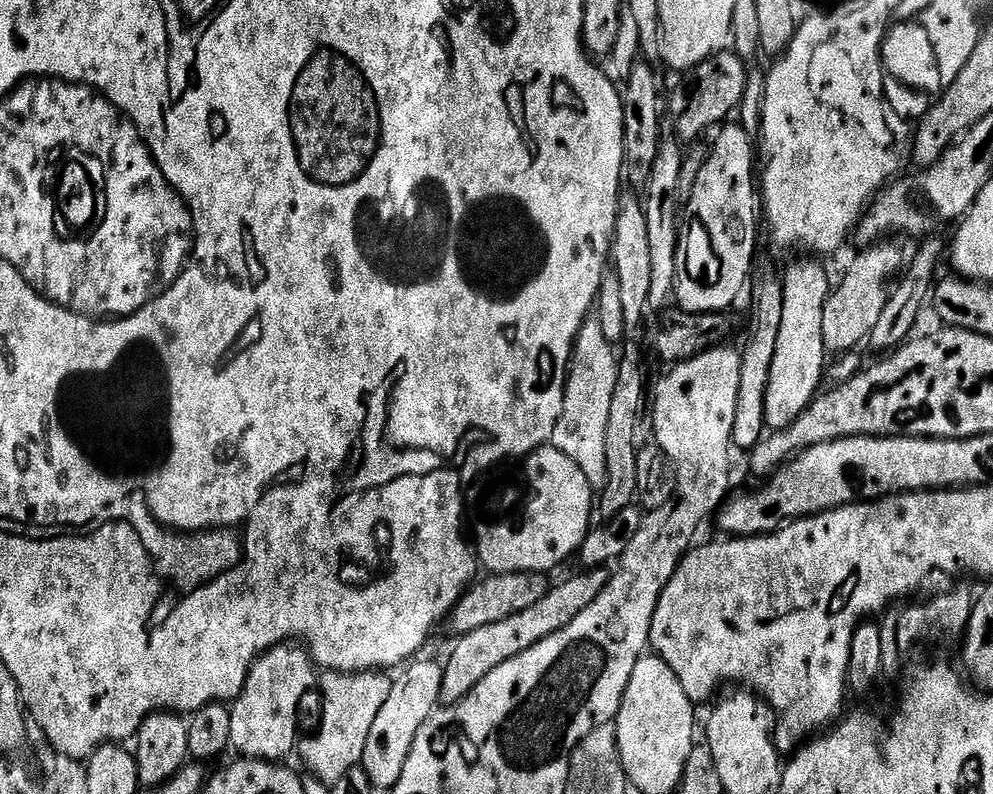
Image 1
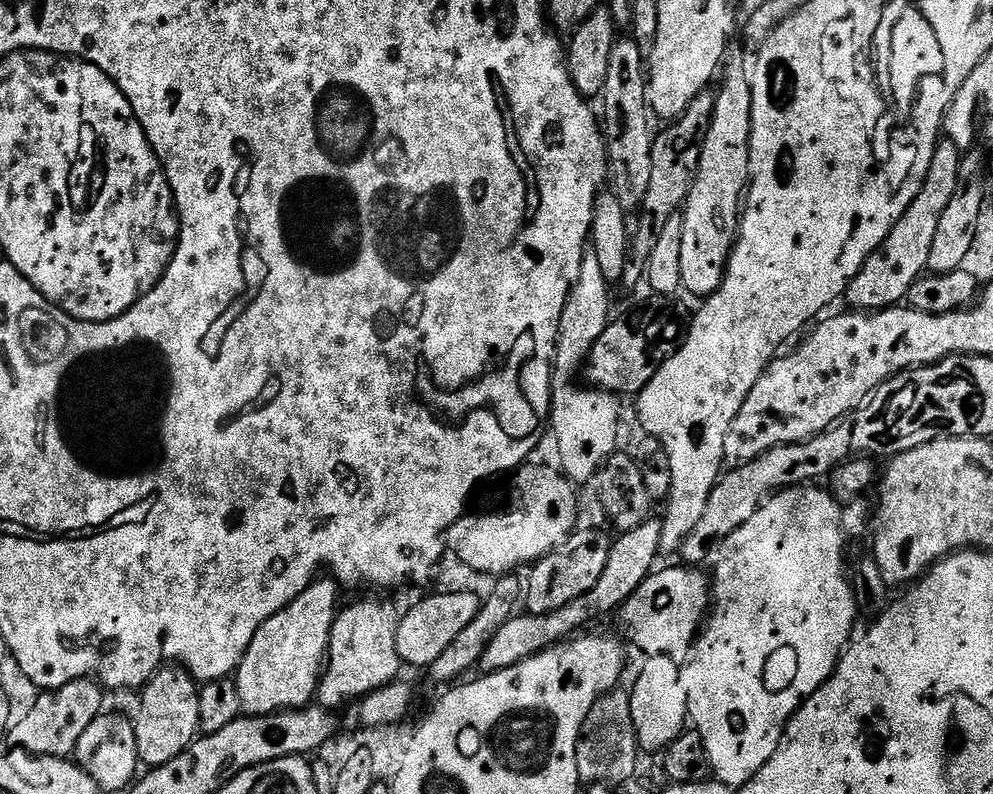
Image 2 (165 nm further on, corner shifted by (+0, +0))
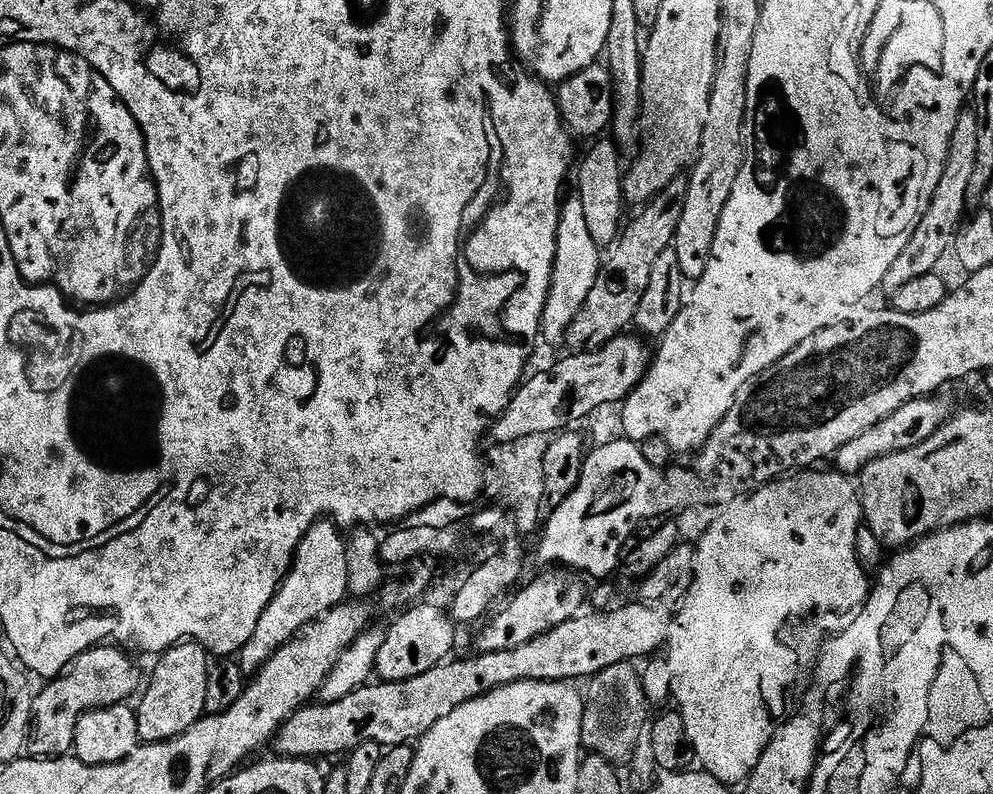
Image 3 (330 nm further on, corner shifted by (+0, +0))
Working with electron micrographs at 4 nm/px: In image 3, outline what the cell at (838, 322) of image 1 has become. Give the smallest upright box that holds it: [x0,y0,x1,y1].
[882,111,976,294]

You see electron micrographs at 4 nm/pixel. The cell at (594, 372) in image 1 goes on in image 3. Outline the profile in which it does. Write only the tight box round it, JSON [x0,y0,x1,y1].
[540,195,602,337]

